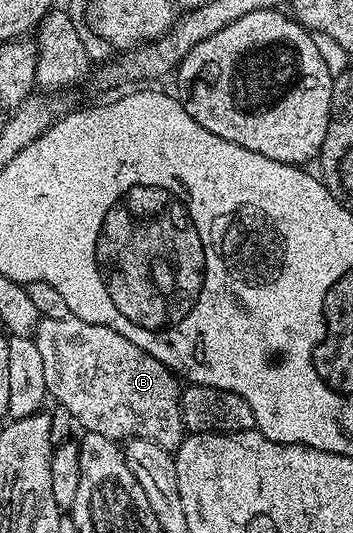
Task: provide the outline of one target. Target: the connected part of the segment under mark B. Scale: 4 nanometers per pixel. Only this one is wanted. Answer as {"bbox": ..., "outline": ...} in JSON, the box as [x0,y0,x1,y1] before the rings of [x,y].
{"bbox":[34,315,186,451],"outline":[[[71,315],[66,319],[41,317],[34,340],[42,354],[42,367],[46,370],[48,397],[66,407],[81,430],[106,435],[117,443],[134,437],[150,439],[150,443],[158,443],[158,447],[169,451],[184,442],[186,430],[180,414],[181,382],[172,370],[158,363],[154,355],[146,355],[142,347],[134,347],[134,343],[110,327],[86,323]]]}

